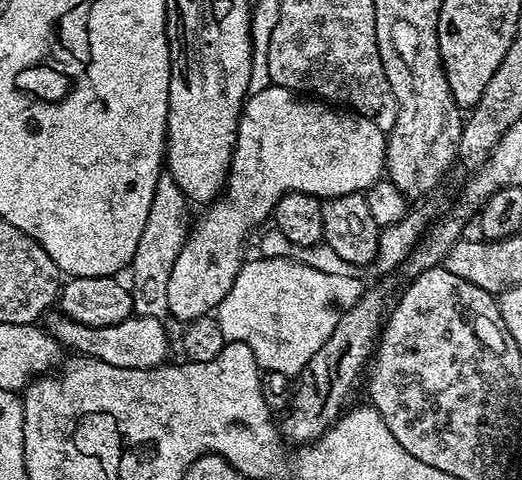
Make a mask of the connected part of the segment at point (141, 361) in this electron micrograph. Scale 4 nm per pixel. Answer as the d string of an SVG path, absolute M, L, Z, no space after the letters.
M52 312L47 315L46 329L57 339L61 347L68 346L77 355L102 360L114 364L114 368L138 368L149 370L155 366L165 365L168 358L168 334L164 331L165 323L158 318L141 318L133 316L118 324L105 326L87 326L70 320L64 314Z

